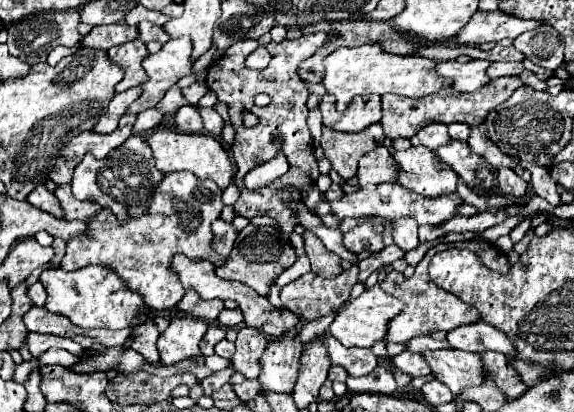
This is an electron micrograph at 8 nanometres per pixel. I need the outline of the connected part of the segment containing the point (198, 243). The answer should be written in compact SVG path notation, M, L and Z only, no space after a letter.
M169 173L157 187L147 215L129 219L125 225L119 225L113 213L103 209L87 223L89 229L93 229L89 237L67 241L67 253L61 267L75 271L85 265L105 265L117 273L129 289L137 291L147 307L157 311L171 309L183 297L181 283L169 271L169 261L175 253L183 253L191 259L207 259L213 265L221 265L225 261L211 251L211 223L223 209L221 193L223 191L213 181L201 181L193 173Z

